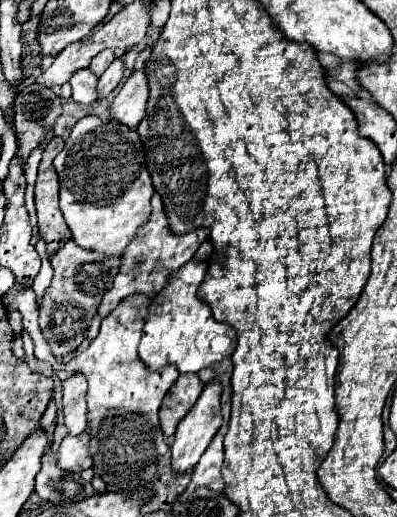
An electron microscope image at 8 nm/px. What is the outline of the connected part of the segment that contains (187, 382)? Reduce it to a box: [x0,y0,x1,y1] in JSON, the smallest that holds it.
[159,374,203,436]

